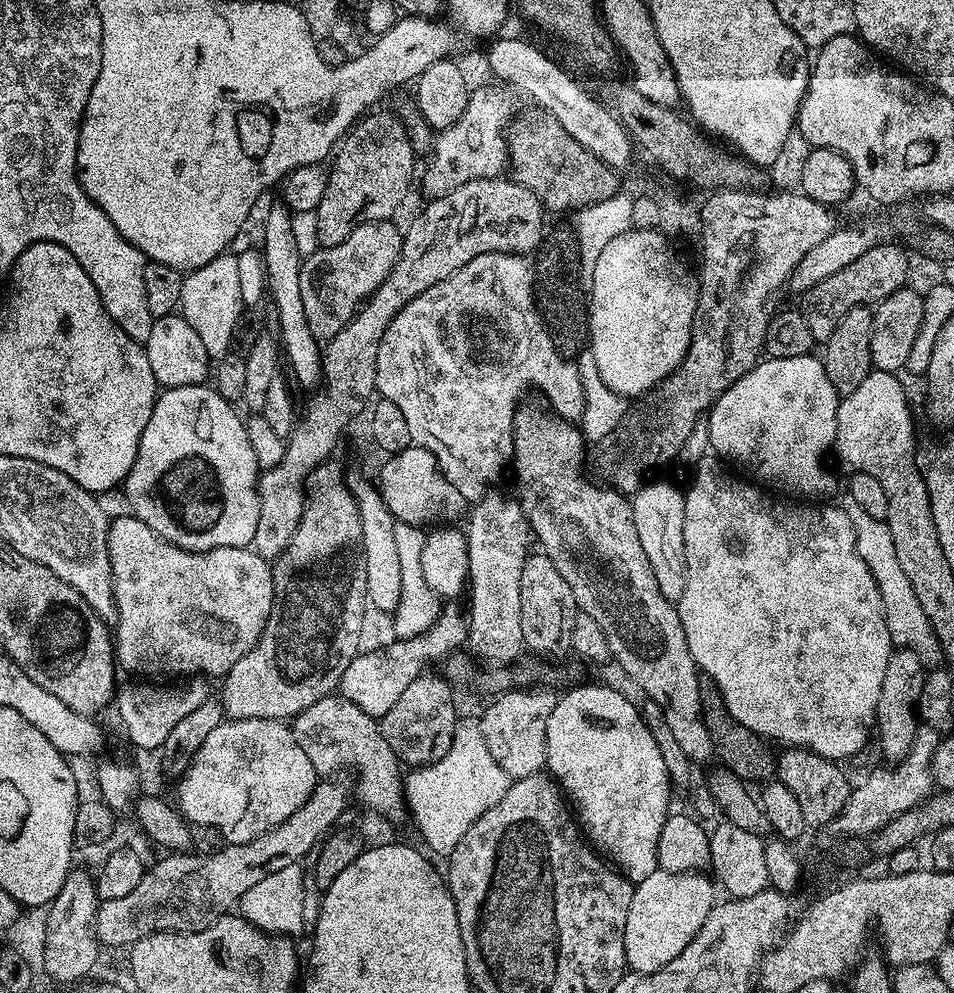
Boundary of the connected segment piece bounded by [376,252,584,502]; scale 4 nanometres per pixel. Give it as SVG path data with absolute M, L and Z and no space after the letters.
M483 252L483 254L480 255L478 258L474 258L470 262L466 262L466 266L462 266L458 271L446 277L445 280L443 280L442 282L438 282L434 286L430 286L430 288L422 294L418 294L418 298L414 298L410 302L406 302L406 306L402 306L402 310L398 310L398 314L390 322L390 326L386 330L386 334L382 334L382 342L378 346L378 366L376 367L376 392L379 393L379 395L383 397L383 399L394 402L394 406L398 406L398 410L402 410L402 414L404 415L404 417L406 417L406 423L408 423L408 425L410 426L410 438L412 439L413 445L420 445L421 447L436 455L437 462L439 462L441 467L443 468L446 478L458 489L458 491L460 491L461 497L463 497L463 499L468 502L479 501L481 497L483 497L485 493L489 491L487 490L487 488L490 487L491 484L494 483L500 475L503 474L504 468L506 472L506 469L509 467L510 461L512 459L512 427L514 426L516 409L521 401L523 401L520 399L523 398L524 391L526 391L527 388L537 388L537 390L540 391L541 394L544 395L550 403L552 403L551 411L555 413L555 415L562 417L562 419L566 421L579 421L582 410L584 409L582 378L578 378L578 370L576 369L575 363L573 363L573 361L569 359L569 357L560 356L558 354L558 350L554 346L554 342L552 341L552 339L550 338L550 334L546 330L546 326L544 325L544 319L540 317L540 309L536 306L534 268L533 265L529 263L529 261L527 264L527 262L524 260L527 259L525 259L523 255L517 254L515 252Z

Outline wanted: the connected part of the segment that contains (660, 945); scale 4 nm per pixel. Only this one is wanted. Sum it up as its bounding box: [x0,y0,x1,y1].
[624,872,714,972]

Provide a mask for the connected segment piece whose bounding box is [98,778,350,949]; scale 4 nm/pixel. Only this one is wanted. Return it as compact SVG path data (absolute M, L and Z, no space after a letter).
M324 778L317 783L316 788L310 794L310 798L286 822L266 830L258 838L241 844L224 844L217 852L208 852L205 856L196 856L189 852L177 854L164 854L164 857L156 865L145 871L142 882L138 882L130 894L122 894L118 898L110 898L103 901L98 912L98 924L102 929L102 940L105 945L112 948L124 948L136 944L142 938L159 932L201 932L214 922L218 922L223 916L229 915L239 905L242 894L250 890L250 886L262 882L266 874L274 874L291 864L300 864L303 855L311 847L319 845L324 837L329 835L341 823L340 815L350 800L350 788L339 784L339 779Z

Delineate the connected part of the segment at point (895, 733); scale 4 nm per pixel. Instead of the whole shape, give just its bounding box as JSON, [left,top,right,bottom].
[875,648,926,762]

